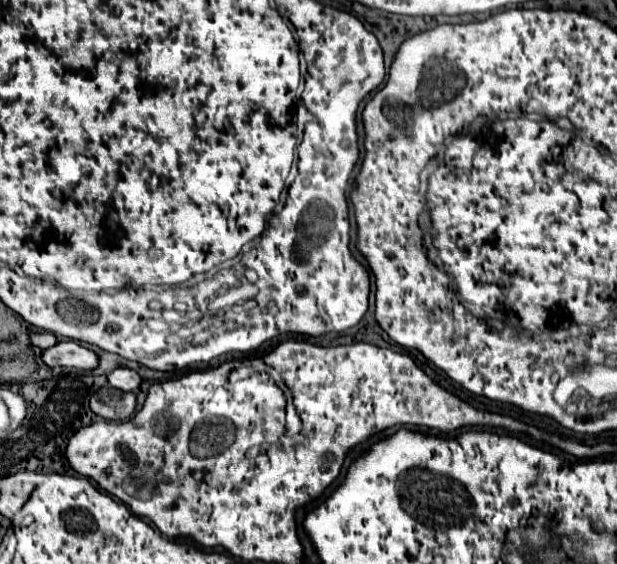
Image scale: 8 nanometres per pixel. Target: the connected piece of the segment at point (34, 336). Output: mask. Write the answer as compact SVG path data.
M30 333L30 343L32 343L34 347L48 349L50 345L58 343L58 339L56 339L52 333Z

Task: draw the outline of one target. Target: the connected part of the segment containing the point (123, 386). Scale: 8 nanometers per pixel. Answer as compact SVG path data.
M114 369L112 373L108 373L108 385L114 387L114 389L120 389L120 391L134 391L140 387L140 381L142 377L132 371L132 369Z

